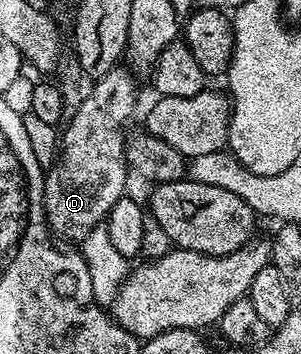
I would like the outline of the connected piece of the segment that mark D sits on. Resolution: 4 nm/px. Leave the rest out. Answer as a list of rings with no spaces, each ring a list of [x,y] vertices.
[[[116,67],[108,75],[97,78],[89,86],[78,108],[69,114],[70,126],[60,133],[60,148],[57,150],[53,165],[44,173],[44,195],[42,206],[46,212],[46,223],[55,238],[63,237],[66,243],[81,243],[88,234],[95,232],[105,222],[112,207],[127,192],[126,142],[124,130],[126,120],[134,113],[134,77],[126,67]]]

